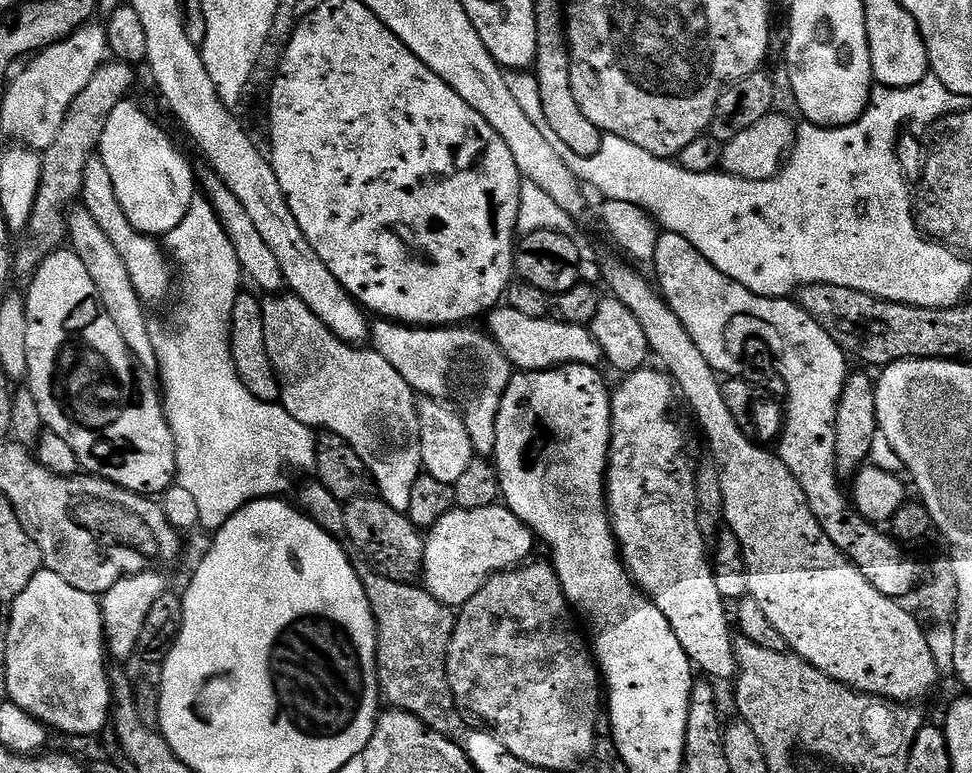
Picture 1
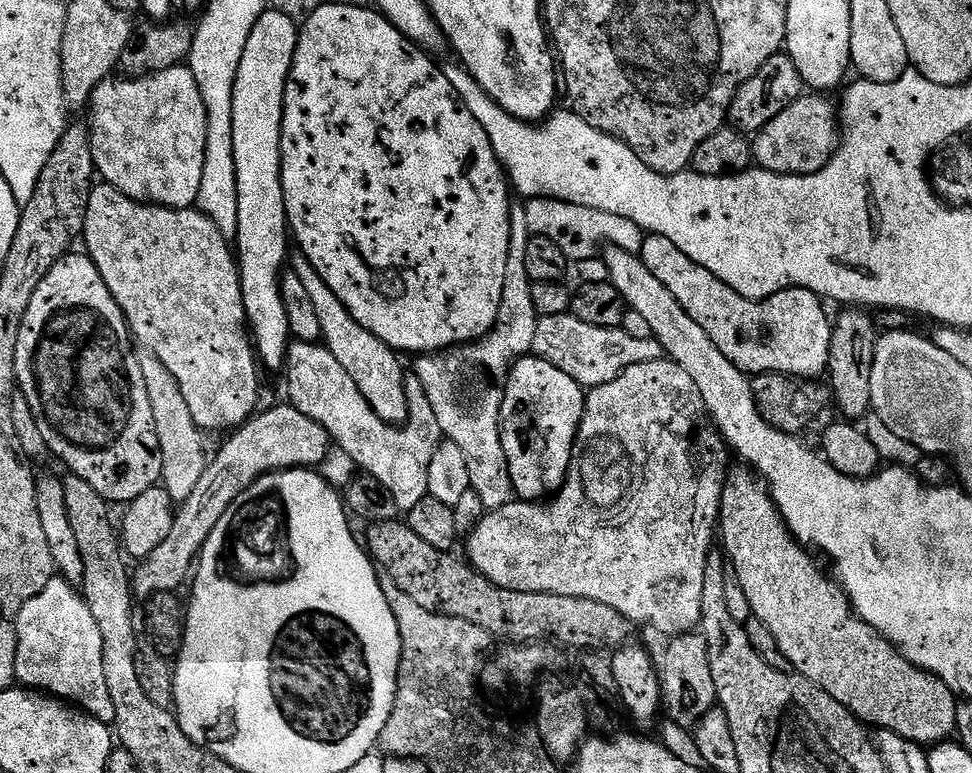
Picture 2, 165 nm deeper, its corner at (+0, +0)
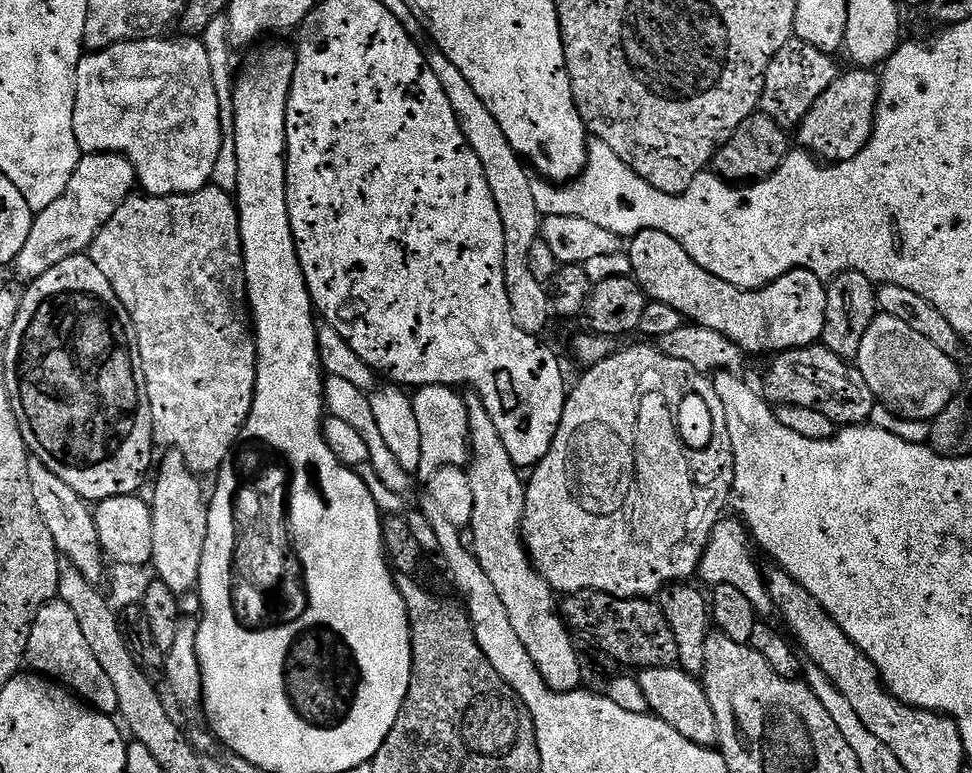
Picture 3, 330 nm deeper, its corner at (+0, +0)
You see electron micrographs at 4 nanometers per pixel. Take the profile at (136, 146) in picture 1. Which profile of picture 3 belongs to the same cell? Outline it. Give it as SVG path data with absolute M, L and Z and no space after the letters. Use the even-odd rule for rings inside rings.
M145 38L143 40L123 40L121 44L112 44L108 48L89 51L81 56L78 62L78 74L76 75L76 101L74 102L74 138L78 138L78 146L81 150L93 152L117 152L131 162L136 171L136 179L139 187L149 196L185 196L191 192L197 192L212 184L214 174L214 162L218 162L218 150L222 150L222 126L218 118L218 94L214 90L214 74L210 74L210 54L206 54L206 46L200 38L180 38L184 40L160 40L164 38Z

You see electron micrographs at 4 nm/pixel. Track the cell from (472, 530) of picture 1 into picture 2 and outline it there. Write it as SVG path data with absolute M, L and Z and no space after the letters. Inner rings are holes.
M667 358L632 364L613 380L591 389L584 397L584 413L576 431L572 461L559 492L547 502L509 502L481 517L476 527L466 536L468 541L466 556L472 567L480 571L491 584L497 584L508 590L550 592L606 602L607 605L614 606L628 620L657 628L664 638L680 636L683 632L699 629L702 614L702 578L706 575L708 551L713 548L714 537L718 532L720 490L726 472L724 463L727 462L728 456L730 457L729 449L720 433L711 427L702 429L692 440L692 431L695 430L700 415L705 415L705 412L704 403L698 394L698 386L694 386L694 378L690 378L690 374L682 370L682 366Z

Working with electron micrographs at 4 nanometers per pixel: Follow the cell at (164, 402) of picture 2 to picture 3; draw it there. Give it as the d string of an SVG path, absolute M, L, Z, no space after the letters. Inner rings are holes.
M168 450L164 461L159 461L155 473L156 485L152 488L150 505L154 526L154 546L151 564L156 568L157 577L170 590L185 594L200 583L202 550L206 546L208 529L209 497L206 488L199 484L197 473L188 467L186 458L178 450Z

